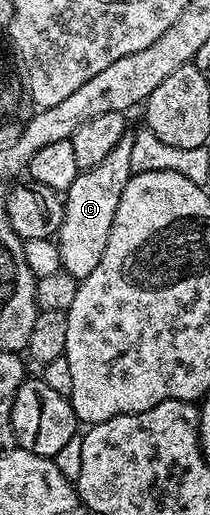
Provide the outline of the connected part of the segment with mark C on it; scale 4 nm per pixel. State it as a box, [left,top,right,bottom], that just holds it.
[54,132,134,279]

